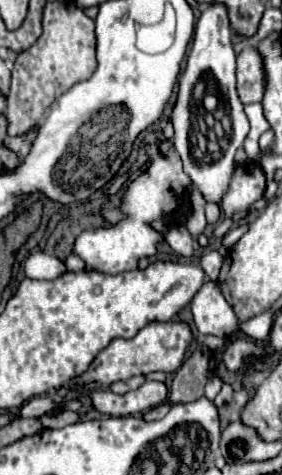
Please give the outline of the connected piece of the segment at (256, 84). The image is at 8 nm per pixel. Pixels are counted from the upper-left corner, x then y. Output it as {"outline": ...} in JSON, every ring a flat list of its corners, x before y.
{"outline":[[255,46,243,48,237,56,237,92,243,104,261,102,265,94,263,56]]}

